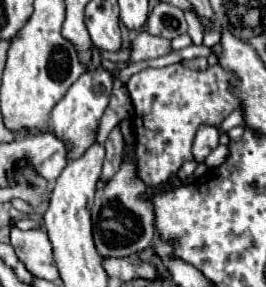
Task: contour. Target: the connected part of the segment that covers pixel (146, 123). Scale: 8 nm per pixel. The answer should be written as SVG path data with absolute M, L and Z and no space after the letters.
M173 64L165 68L145 68L129 78L127 90L135 108L131 126L135 132L137 172L141 180L149 186L167 182L179 172L179 168L187 160L193 160L191 146L193 146L193 138L201 122L221 124L237 108L237 98L233 98L233 90L229 90L229 70L221 70L221 66L209 66L205 72L189 70L189 68L183 68L181 64Z

